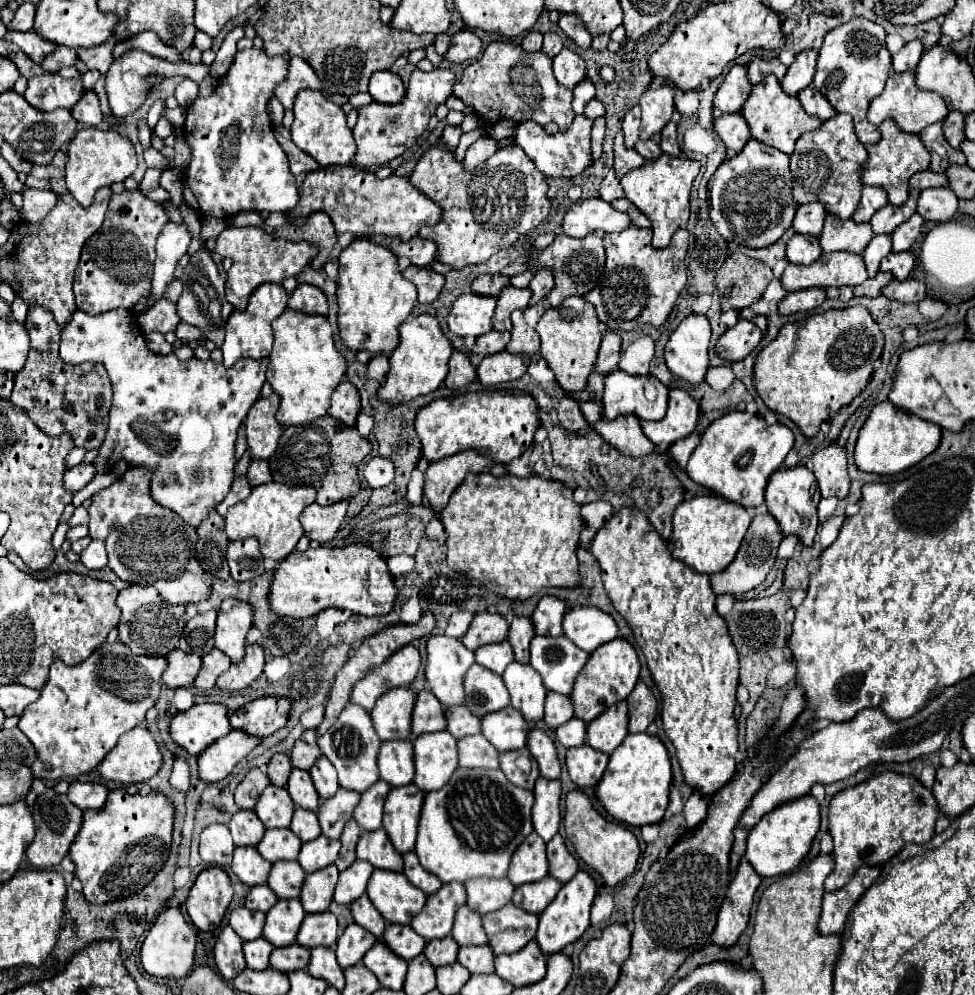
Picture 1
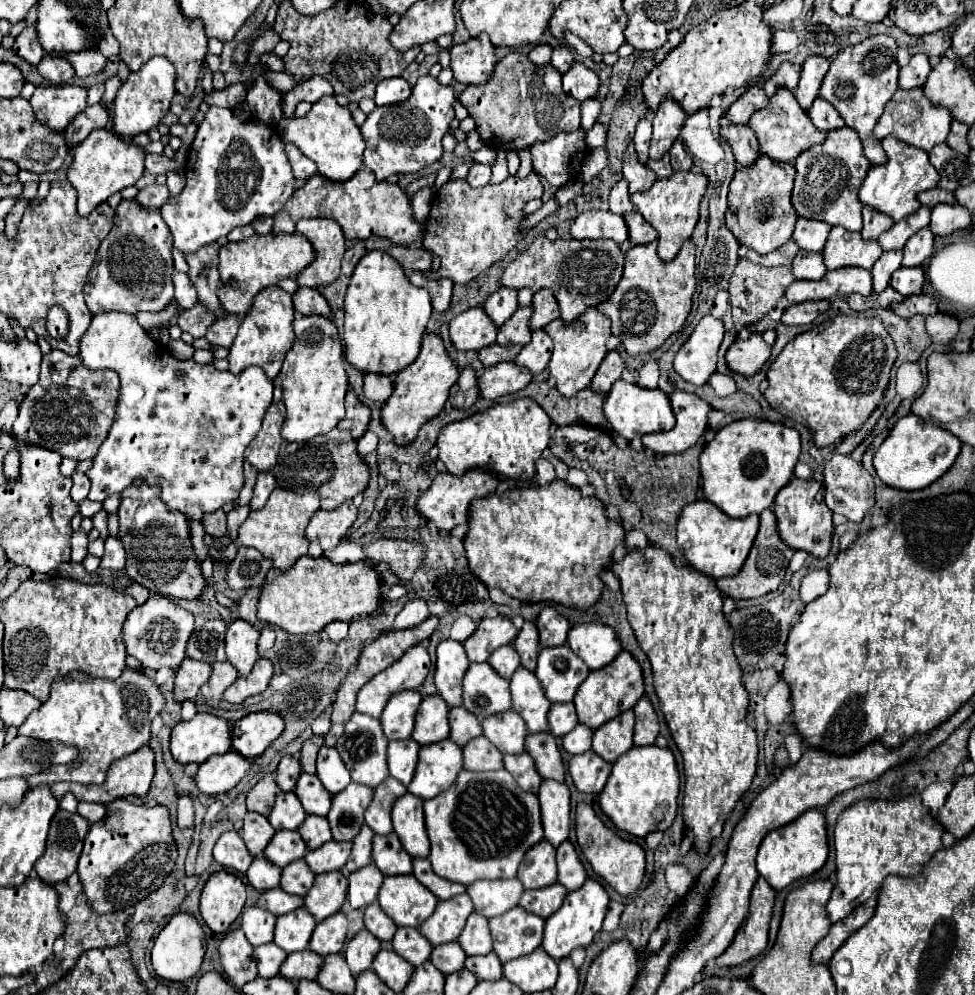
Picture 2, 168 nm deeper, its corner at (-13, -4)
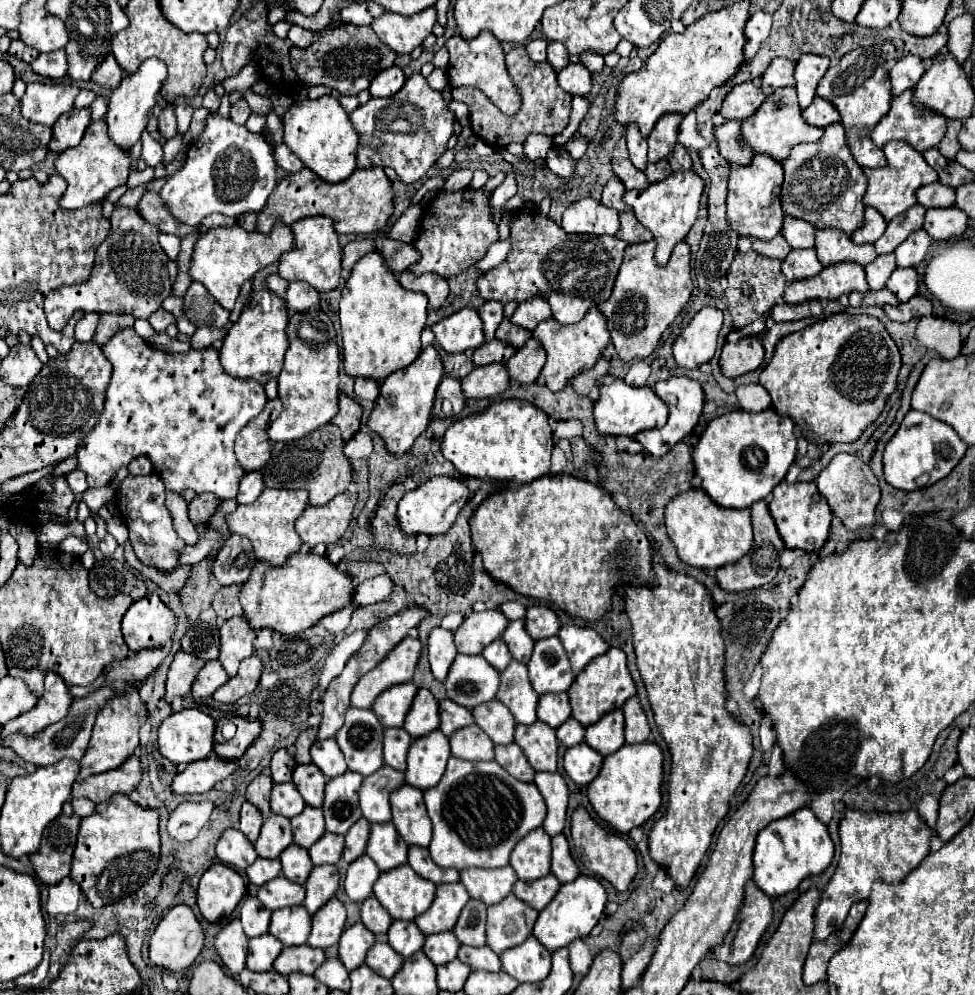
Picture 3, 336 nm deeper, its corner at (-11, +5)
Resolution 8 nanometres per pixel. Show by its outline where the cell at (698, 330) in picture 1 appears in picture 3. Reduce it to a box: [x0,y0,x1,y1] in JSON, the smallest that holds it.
[674,308,722,368]

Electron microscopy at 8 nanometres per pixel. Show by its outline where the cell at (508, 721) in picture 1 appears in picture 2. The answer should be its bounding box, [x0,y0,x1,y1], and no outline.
[484,711,528,753]

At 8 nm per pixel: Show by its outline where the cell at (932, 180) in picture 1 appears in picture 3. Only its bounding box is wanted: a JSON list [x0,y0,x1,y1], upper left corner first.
[916,182,954,208]

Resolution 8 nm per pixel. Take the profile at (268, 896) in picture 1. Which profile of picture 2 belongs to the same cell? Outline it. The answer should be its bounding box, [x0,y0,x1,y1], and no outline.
[258,887,304,917]

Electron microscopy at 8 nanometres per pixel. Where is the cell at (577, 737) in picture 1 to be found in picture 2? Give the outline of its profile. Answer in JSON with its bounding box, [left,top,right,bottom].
[562,725,592,755]

